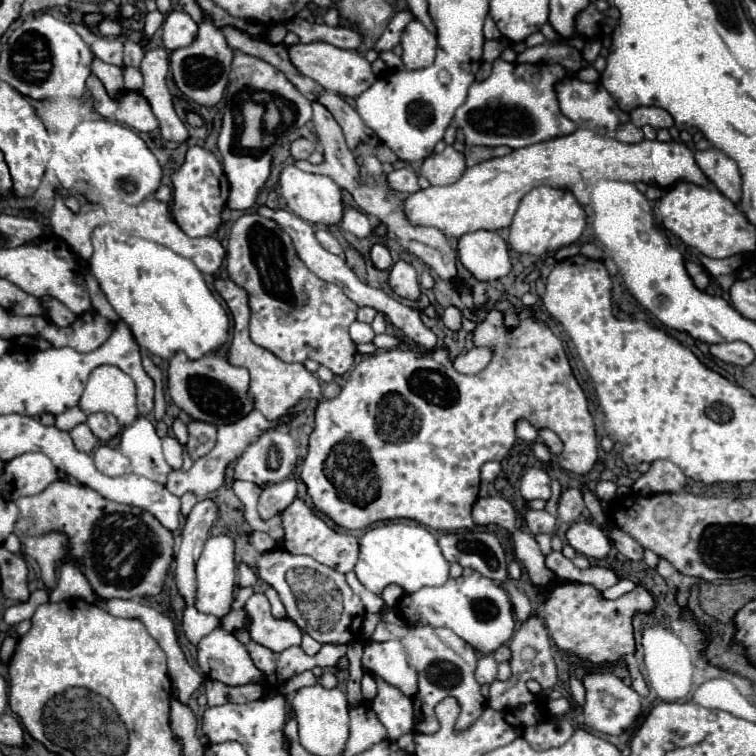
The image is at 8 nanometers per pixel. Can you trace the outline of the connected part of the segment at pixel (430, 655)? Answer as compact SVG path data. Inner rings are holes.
M421 626L411 628L407 636L403 638L403 650L407 652L409 664L417 672L419 690L413 696L413 714L415 714L415 732L421 734L435 734L439 730L439 720L435 716L435 704L441 702L447 696L455 696L461 704L461 714L457 718L455 730L461 732L469 728L483 712L485 700L481 696L481 686L475 680L475 664L477 664L477 652L473 646L469 646L465 640L461 640L453 630L449 628L433 628L433 626Z

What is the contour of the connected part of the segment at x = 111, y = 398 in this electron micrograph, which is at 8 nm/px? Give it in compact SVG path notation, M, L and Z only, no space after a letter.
M97 366L89 374L79 408L85 414L113 414L121 426L129 426L139 416L135 406L135 384L117 366Z

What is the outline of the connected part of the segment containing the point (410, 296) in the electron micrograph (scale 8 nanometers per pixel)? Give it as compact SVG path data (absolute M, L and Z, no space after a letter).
M395 262L391 272L389 272L389 284L393 292L401 298L407 300L419 300L421 296L421 286L417 280L417 272L411 264L407 262Z

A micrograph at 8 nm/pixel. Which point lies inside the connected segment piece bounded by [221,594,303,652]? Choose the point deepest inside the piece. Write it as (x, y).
(277, 634)

